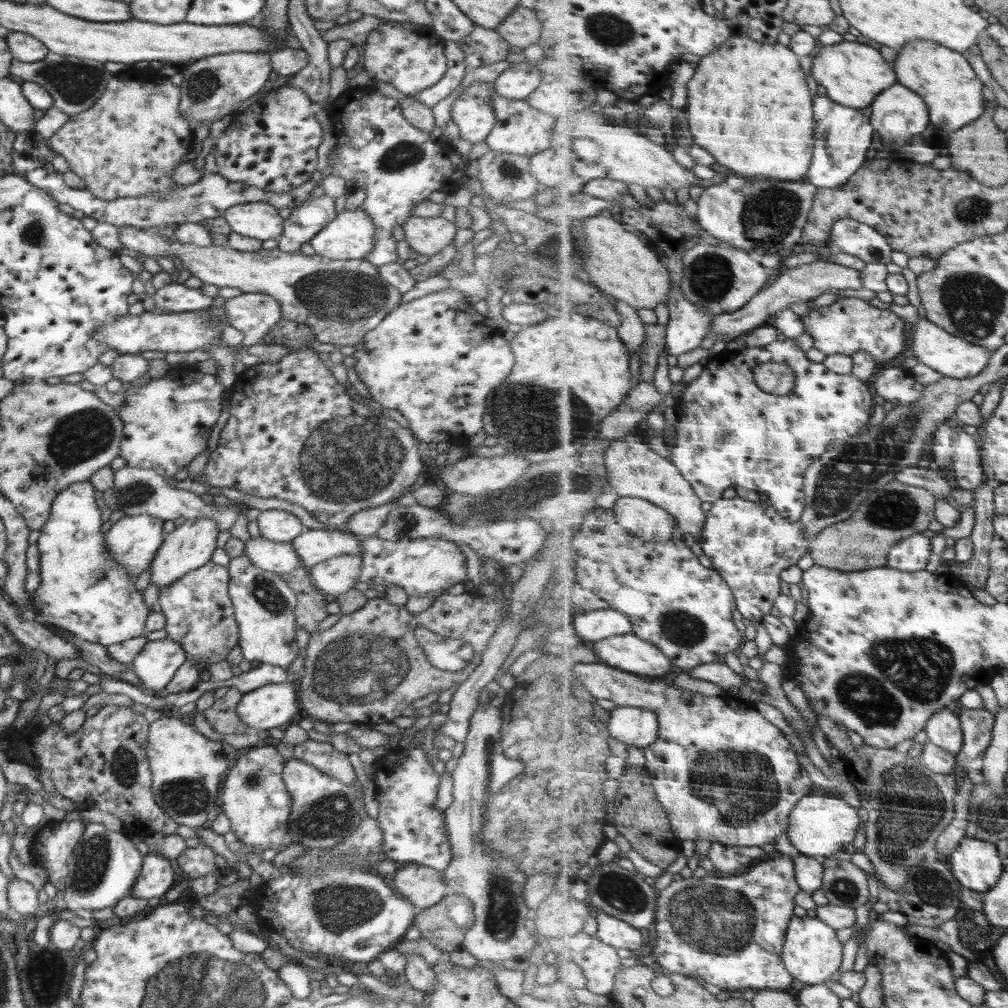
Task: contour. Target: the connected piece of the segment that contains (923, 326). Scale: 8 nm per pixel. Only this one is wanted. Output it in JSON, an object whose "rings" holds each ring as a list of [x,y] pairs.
{"rings":[[[919,318],[917,326],[913,327],[914,339],[912,350],[914,356],[920,363],[931,367],[944,376],[965,379],[981,375],[982,372],[986,372],[986,368],[990,366],[990,360],[994,358],[994,351],[963,340],[928,318]]]}

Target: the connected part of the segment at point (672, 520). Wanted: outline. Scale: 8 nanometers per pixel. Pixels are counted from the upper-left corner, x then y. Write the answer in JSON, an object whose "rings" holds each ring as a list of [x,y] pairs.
{"rings":[[[620,496],[614,509],[617,521],[642,541],[670,541],[679,527],[677,516],[644,498]]]}

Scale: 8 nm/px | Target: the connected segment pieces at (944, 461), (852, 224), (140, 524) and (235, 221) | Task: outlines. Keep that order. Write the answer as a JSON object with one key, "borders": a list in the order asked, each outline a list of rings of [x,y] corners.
{"borders":[[[[944,423],[935,432],[930,450],[938,466],[952,471],[963,489],[976,492],[987,480],[979,442],[966,428]]],[[[848,217],[834,223],[831,238],[833,247],[857,256],[866,263],[892,262],[892,250],[895,248],[873,225]]],[[[148,514],[124,515],[105,534],[105,547],[109,556],[120,566],[123,566],[129,576],[136,576],[137,579],[148,566],[151,566],[151,562],[164,540],[163,524],[164,520]]],[[[252,202],[227,208],[222,214],[231,232],[261,241],[278,238],[284,230],[284,219],[271,204]]]]}

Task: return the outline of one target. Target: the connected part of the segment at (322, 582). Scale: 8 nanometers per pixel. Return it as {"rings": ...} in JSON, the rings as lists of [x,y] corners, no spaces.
{"rings":[[[358,555],[333,556],[311,567],[313,584],[324,595],[336,598],[353,588],[359,581],[362,559]]]}

